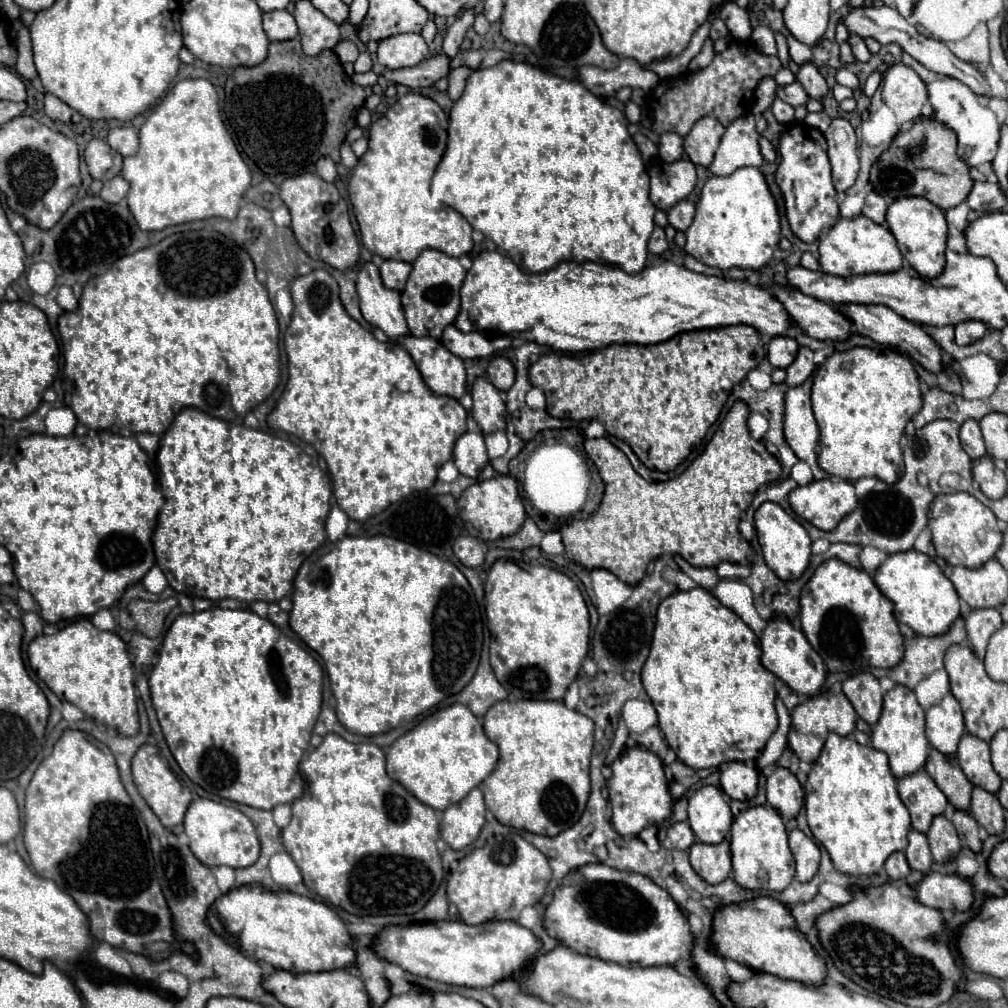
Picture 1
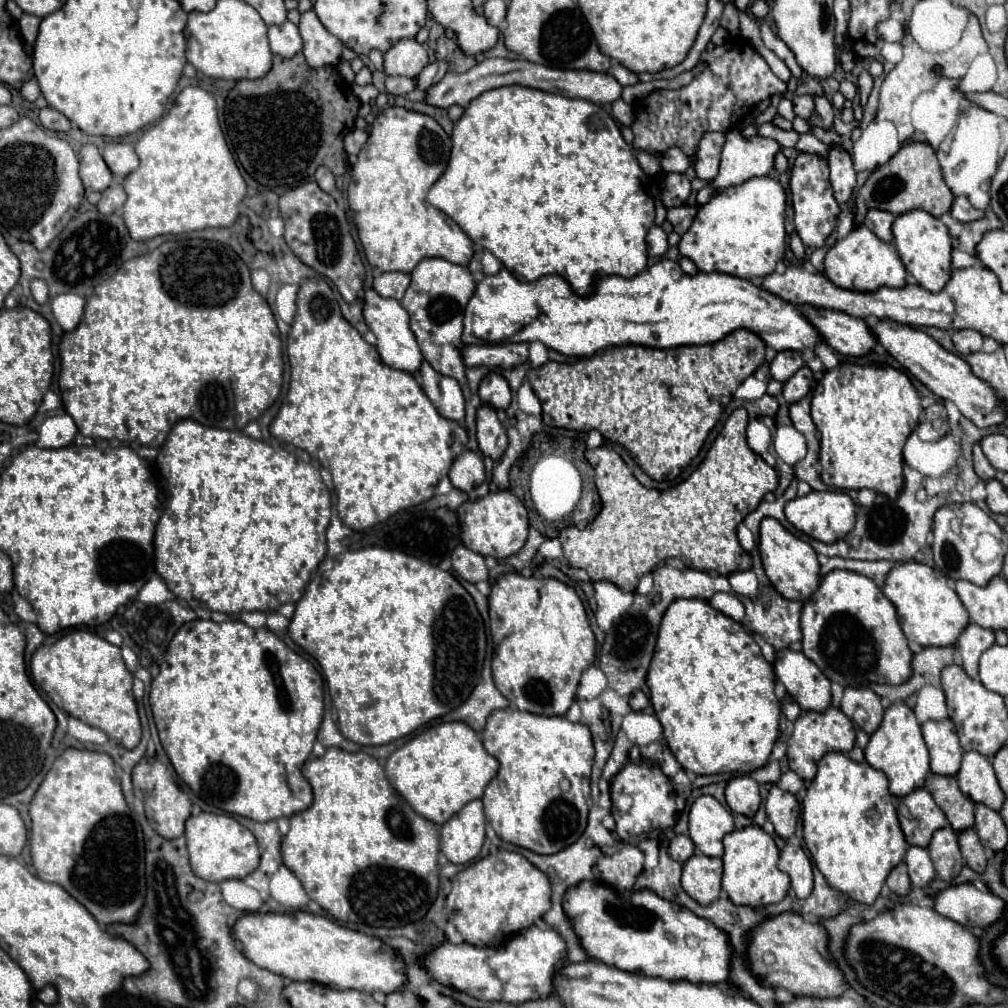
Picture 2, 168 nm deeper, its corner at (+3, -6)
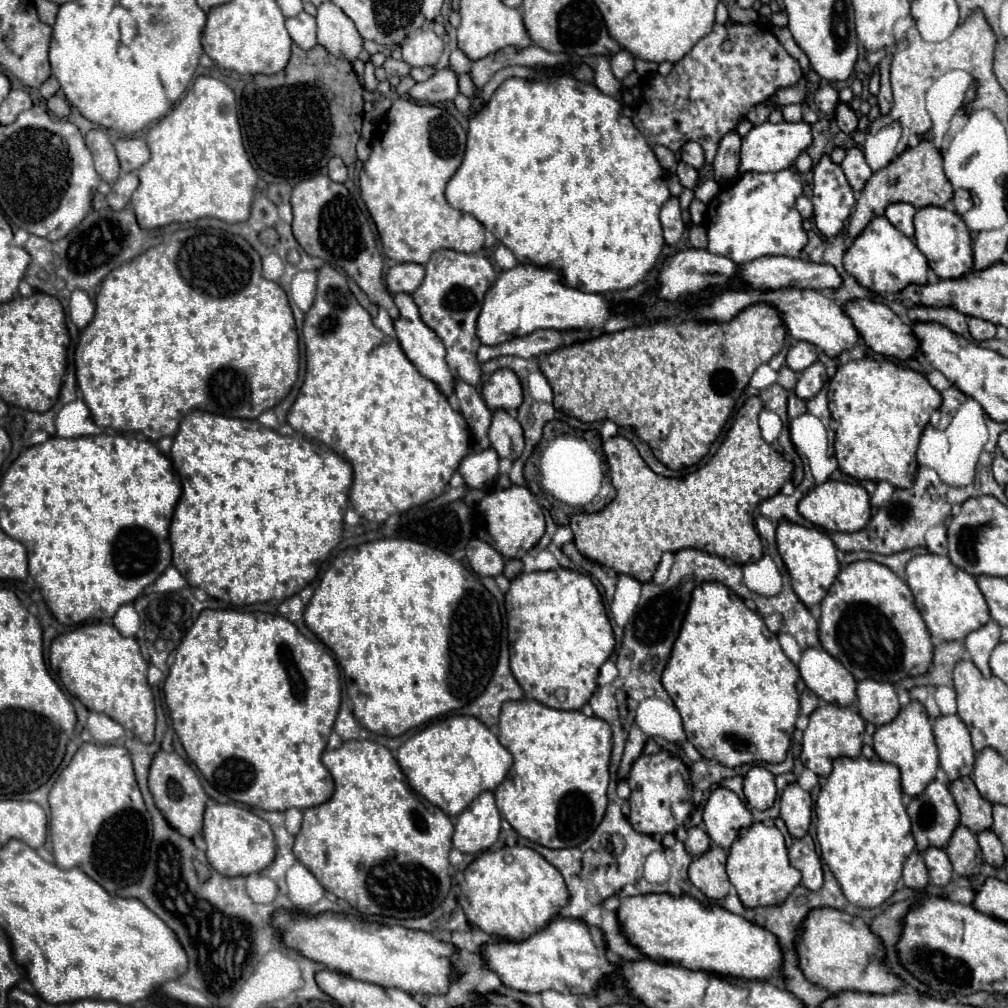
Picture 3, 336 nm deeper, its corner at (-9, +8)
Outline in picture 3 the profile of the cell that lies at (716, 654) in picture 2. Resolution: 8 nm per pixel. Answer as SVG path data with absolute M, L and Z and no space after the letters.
M704 582L692 590L692 600L682 620L680 634L662 672L662 684L682 716L686 738L702 758L718 760L730 768L750 762L782 762L800 710L796 692L798 678L798 668L782 652L778 636L766 628L764 618L750 610L740 596L724 588L720 582Z

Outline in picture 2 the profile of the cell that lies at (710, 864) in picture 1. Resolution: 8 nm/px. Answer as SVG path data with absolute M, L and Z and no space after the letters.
M694 854L684 862L682 888L702 906L710 906L720 898L722 886L722 860L704 854Z

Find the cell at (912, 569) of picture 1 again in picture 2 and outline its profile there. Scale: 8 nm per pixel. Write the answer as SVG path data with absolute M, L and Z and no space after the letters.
M896 562L890 574L886 576L886 584L882 592L896 606L898 622L906 638L924 648L954 646L956 638L970 624L968 610L960 602L960 596L948 586L946 576L922 562Z

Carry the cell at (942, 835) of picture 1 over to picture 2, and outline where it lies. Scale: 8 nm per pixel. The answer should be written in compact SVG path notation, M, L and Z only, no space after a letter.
M950 826L934 832L928 852L930 852L930 858L932 858L934 868L938 872L938 878L942 878L946 882L950 882L958 874L958 870L962 868L962 864L956 862L960 858L958 834Z

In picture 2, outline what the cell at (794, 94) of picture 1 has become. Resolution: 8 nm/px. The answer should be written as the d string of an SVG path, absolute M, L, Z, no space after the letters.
M794 96L794 112L800 118L808 118L814 110L814 98L812 96Z

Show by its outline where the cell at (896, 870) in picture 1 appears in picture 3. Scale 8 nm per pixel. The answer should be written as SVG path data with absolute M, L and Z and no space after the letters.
M914 850L908 860L904 862L904 874L902 874L902 880L908 888L914 888L914 890L922 890L926 884L928 884L928 870L924 866L924 858L918 850Z

